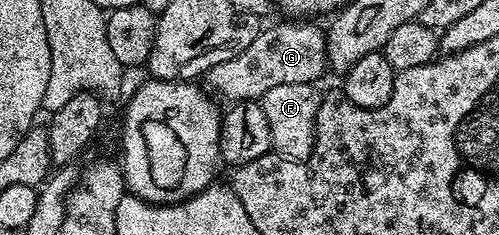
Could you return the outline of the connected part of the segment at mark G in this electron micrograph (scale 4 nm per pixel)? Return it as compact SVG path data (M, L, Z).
M312 22L288 23L292 24L261 27L250 46L240 48L232 54L237 56L232 56L229 60L218 61L204 76L203 83L207 91L217 97L220 95L227 102L259 101L266 90L271 90L274 86L291 86L294 82L315 85L316 79L328 68L325 29L315 28Z

